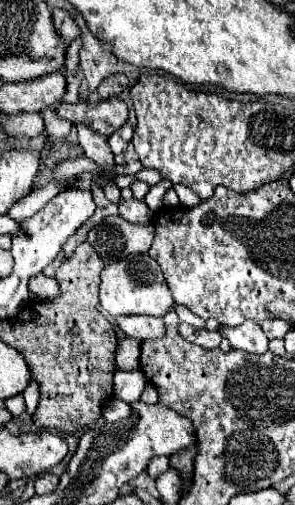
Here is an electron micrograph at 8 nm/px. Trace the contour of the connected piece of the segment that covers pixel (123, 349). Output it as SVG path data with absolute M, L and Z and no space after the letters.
M124 338L116 346L116 366L118 368L138 368L140 342L134 338Z

